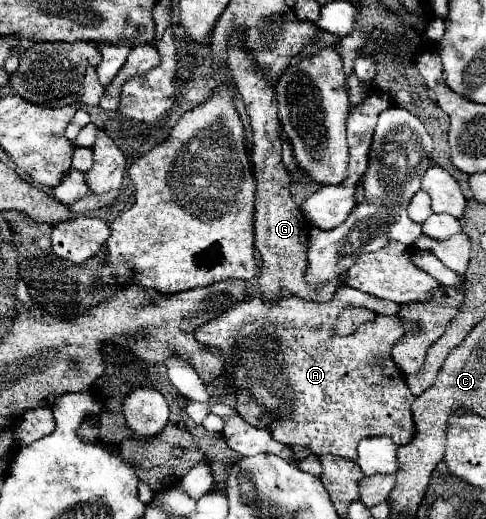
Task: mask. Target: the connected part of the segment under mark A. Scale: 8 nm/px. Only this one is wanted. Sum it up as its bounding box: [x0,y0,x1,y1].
[195,284,417,460]

